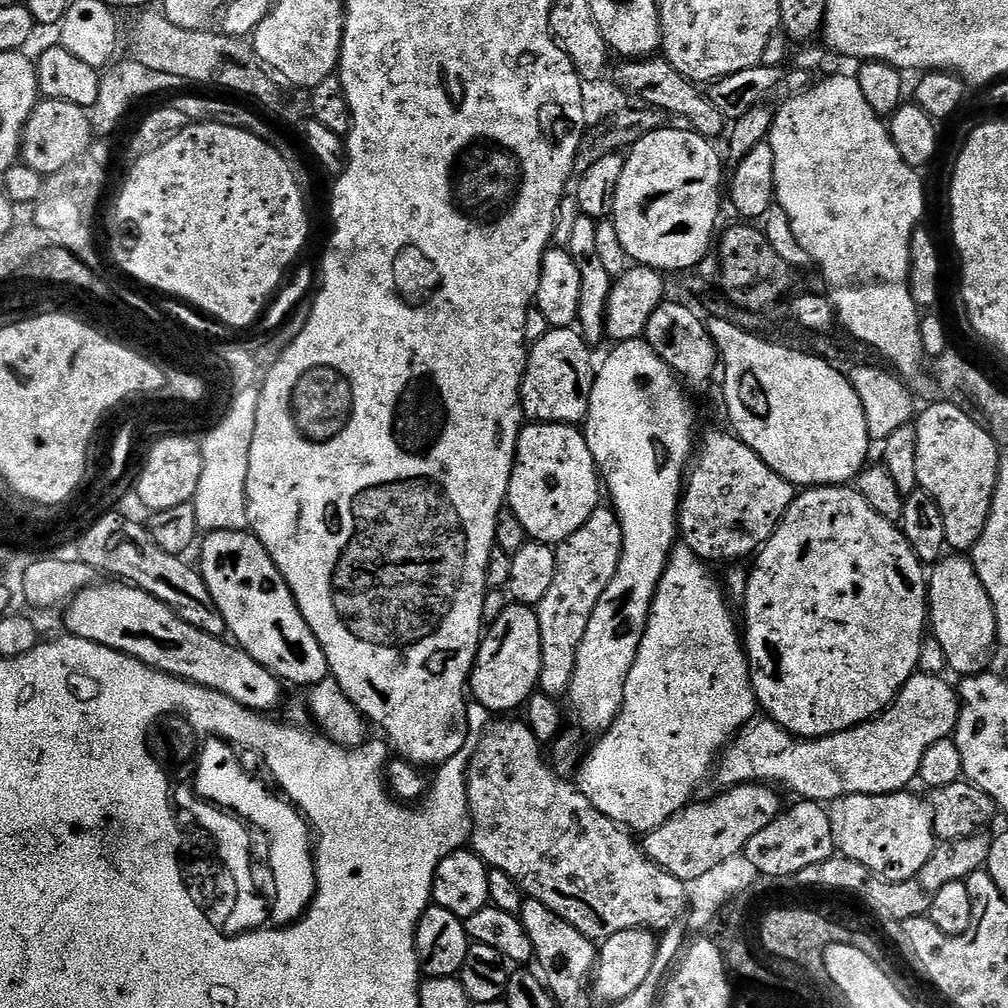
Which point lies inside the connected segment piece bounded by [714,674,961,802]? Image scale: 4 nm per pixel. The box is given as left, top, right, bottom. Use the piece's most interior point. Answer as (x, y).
(883, 755)

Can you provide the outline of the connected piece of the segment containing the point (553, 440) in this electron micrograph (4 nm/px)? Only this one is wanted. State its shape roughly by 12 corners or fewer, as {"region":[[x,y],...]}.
{"region":[[521,427],[506,504],[563,544],[601,503],[579,427]]}

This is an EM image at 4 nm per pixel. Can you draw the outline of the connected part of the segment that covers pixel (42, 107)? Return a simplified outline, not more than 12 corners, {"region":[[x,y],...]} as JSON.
{"region":[[41,99],[19,159],[45,178],[94,139],[85,109]]}

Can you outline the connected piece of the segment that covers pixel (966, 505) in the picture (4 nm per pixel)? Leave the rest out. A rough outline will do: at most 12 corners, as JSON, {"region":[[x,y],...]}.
{"region":[[956,402],[914,420],[916,483],[944,542],[984,532],[1002,449]]}

